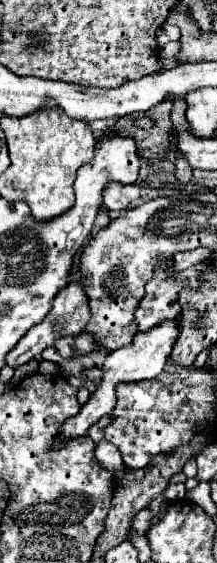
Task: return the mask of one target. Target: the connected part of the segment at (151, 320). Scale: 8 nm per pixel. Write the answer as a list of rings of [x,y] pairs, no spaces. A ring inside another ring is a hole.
[[[165,261],[153,275],[153,279],[147,283],[145,287],[145,297],[141,299],[137,311],[135,311],[135,321],[137,321],[137,329],[139,331],[149,331],[151,327],[163,323],[163,321],[171,321],[179,315],[181,307],[177,303],[177,295],[185,285],[197,287],[199,275],[201,275],[201,267],[189,267],[185,271],[181,271],[175,277],[169,277],[165,273],[165,267],[169,265],[169,261]]]

